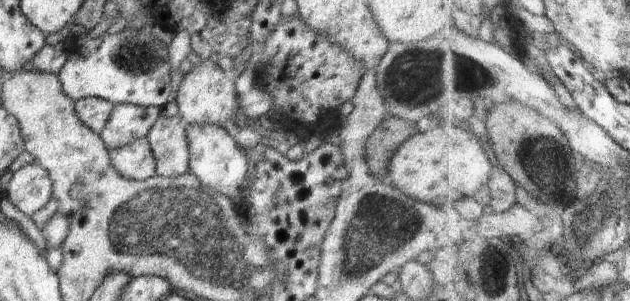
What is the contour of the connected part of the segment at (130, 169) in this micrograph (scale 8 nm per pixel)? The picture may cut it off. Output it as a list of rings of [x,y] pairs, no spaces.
[[[147,137],[132,140],[128,146],[122,146],[116,150],[107,149],[110,154],[110,162],[114,168],[118,169],[120,176],[128,180],[144,182],[156,175],[156,161]]]

